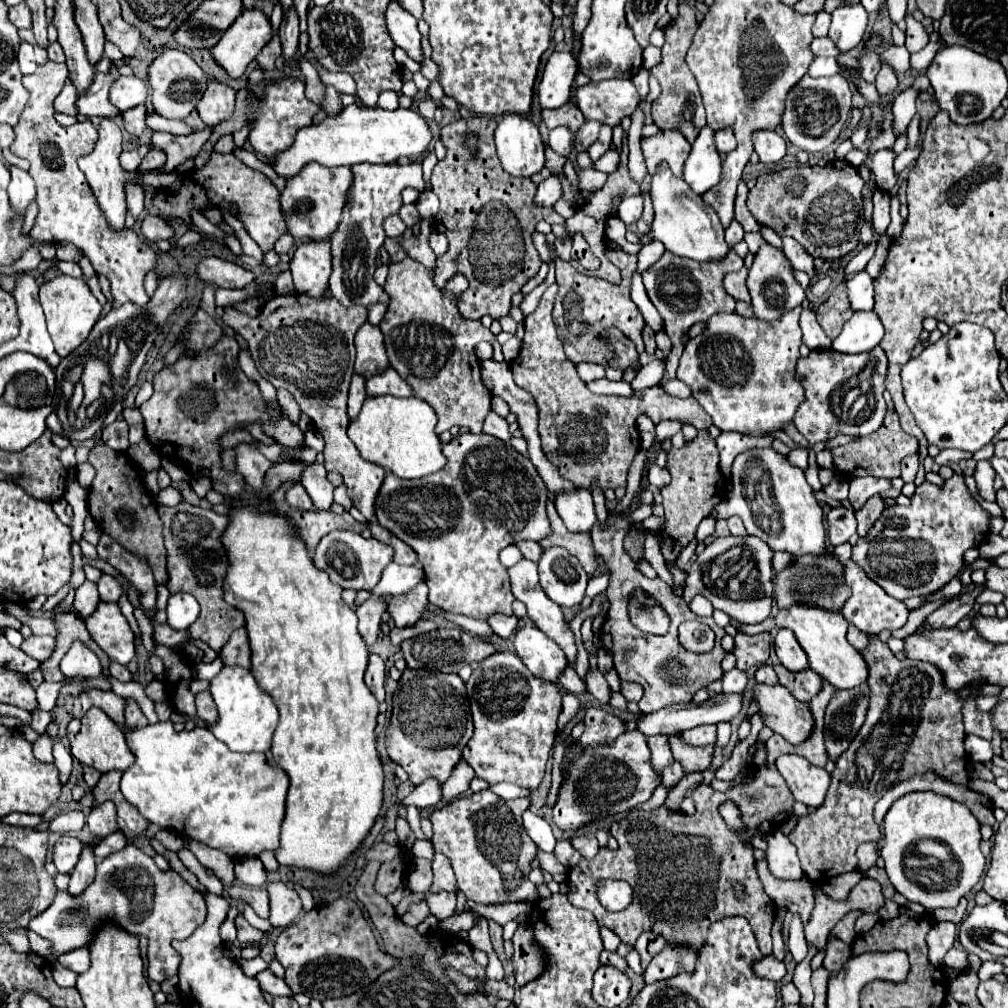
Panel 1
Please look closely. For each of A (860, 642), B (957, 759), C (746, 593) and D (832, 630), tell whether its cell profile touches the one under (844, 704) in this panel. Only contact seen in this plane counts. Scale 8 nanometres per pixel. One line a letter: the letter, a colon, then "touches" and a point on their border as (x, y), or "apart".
A: apart
B: touches (863, 722)
C: apart
D: touches (853, 687)

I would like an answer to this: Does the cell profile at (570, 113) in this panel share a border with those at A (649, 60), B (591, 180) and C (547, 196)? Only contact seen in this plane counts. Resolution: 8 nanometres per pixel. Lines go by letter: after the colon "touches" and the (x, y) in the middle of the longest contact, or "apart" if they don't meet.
A: apart
B: apart
C: apart

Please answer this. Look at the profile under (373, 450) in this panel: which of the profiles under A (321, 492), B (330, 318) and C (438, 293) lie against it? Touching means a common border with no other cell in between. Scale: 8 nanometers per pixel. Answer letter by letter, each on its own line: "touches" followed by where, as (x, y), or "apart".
A: apart
B: touches (359, 450)
C: touches (433, 411)

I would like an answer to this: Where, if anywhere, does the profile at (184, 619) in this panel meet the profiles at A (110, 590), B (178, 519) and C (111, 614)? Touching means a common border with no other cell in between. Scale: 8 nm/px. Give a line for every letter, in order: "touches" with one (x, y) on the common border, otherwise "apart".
A: apart
B: touches (195, 599)
C: apart

